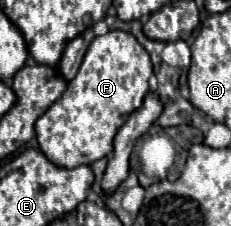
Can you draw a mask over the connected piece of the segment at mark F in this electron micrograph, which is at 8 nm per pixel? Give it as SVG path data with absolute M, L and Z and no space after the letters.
M114 30L96 36L76 78L68 82L62 98L36 120L40 150L60 168L76 168L110 156L118 128L128 120L132 110L142 106L142 100L150 90L150 76L152 62L148 52L136 42L136 38L132 38L132 34Z

